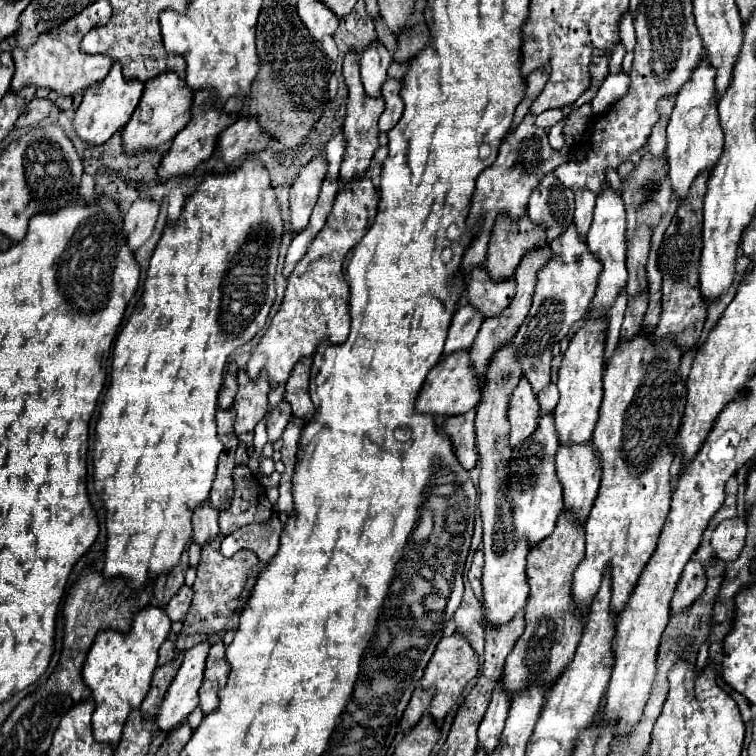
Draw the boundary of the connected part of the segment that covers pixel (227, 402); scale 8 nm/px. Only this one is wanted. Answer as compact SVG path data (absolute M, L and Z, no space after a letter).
M227 372L225 380L223 380L223 388L219 392L219 408L231 408L233 398L237 394L237 374L235 372Z

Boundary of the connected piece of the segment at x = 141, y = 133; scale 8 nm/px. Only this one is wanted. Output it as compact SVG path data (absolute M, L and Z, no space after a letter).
M165 70L159 76L145 82L145 90L139 106L135 108L131 120L123 128L123 146L127 152L139 152L143 148L161 148L171 142L179 130L191 120L193 90L187 88L185 80L177 72Z

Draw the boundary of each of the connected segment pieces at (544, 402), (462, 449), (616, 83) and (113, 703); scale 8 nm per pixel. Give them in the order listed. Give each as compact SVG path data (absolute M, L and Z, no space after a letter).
M551 382L547 388L543 388L543 390L537 394L537 398L539 398L539 404L541 404L541 412L545 414L545 412L549 412L549 410L555 408L555 404L557 404L557 400L559 400L559 390L557 390L557 386Z
M475 408L465 412L465 414L459 414L459 416L447 416L443 420L443 428L451 436L455 454L465 470L475 468L475 464L479 460L479 454L475 450L473 420L475 420Z
M619 72L619 74L609 74L601 86L601 90L597 92L595 100L591 102L593 106L593 112L599 114L599 112L605 112L609 110L619 98L623 98L629 90L629 76L625 72Z
M145 606L131 622L131 630L121 634L117 630L99 632L83 664L83 678L89 684L95 700L93 736L97 742L117 744L123 732L125 718L131 710L139 708L151 686L153 670L157 668L157 650L171 630L171 620L159 606Z

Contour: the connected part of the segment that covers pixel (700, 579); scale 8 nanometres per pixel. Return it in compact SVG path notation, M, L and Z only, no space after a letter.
M691 558L687 562L687 566L683 568L681 572L681 578L679 578L679 584L673 592L673 598L671 598L671 610L673 612L681 612L681 610L687 610L693 602L695 602L695 596L699 596L699 592L703 592L703 584L705 584L705 572L703 572L703 566Z

